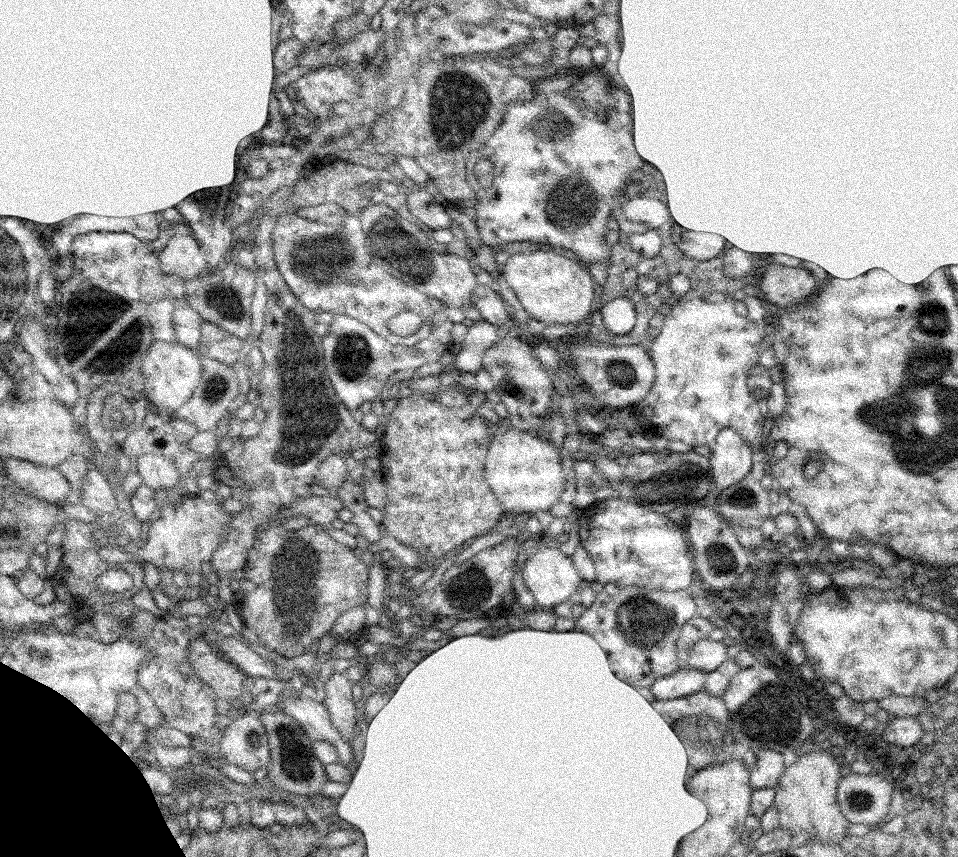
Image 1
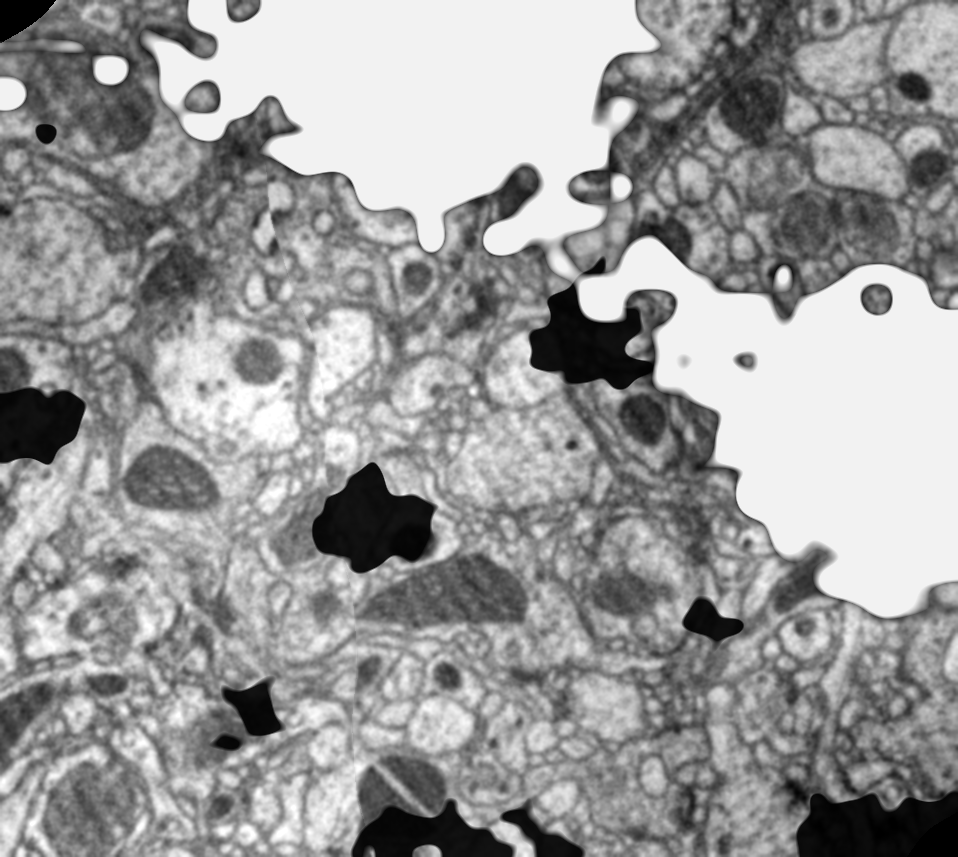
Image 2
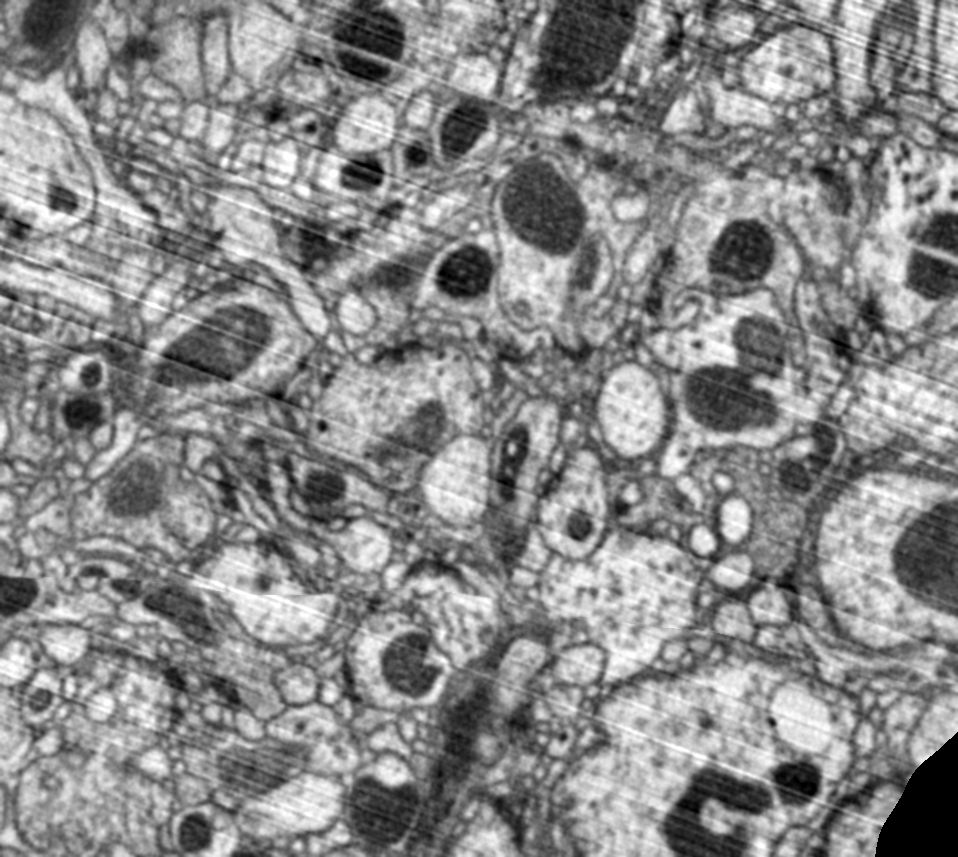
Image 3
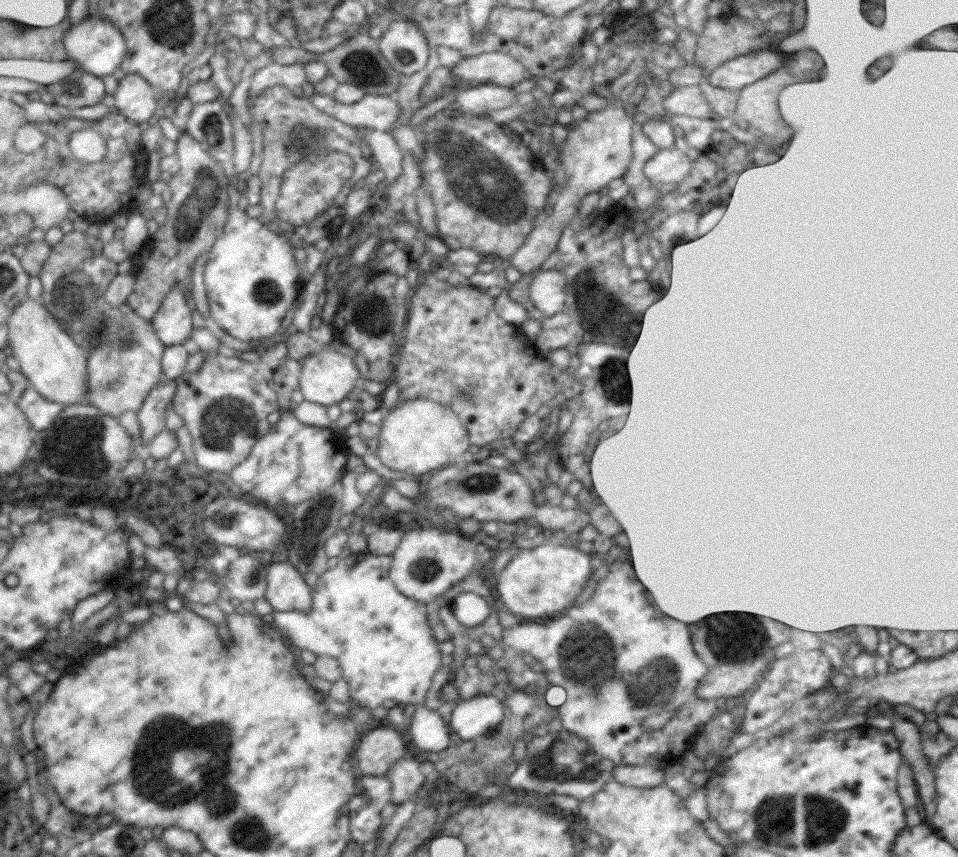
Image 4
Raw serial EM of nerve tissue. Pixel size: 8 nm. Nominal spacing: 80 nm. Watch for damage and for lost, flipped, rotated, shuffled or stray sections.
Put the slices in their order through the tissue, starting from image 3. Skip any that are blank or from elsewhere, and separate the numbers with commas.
3, 4, 1, 2

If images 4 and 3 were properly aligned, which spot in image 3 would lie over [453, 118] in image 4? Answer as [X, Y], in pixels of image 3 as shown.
[161, 348]

